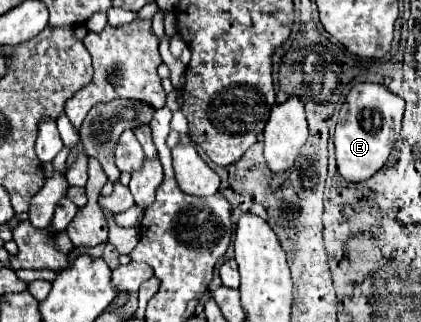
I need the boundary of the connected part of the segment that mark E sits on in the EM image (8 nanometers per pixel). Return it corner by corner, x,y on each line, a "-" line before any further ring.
357,84
345,98
335,128
337,170
347,182
371,178
387,162
393,144
399,140
405,100
389,92
383,84

